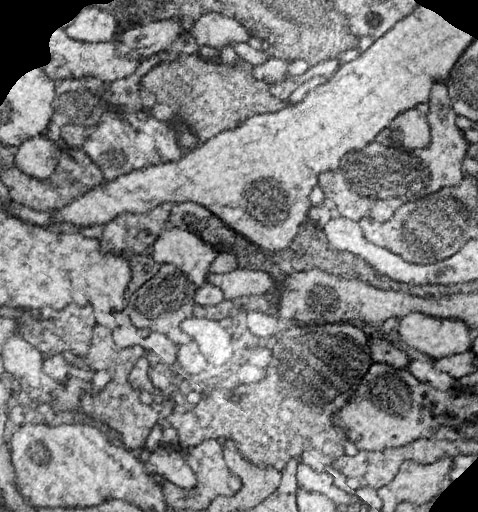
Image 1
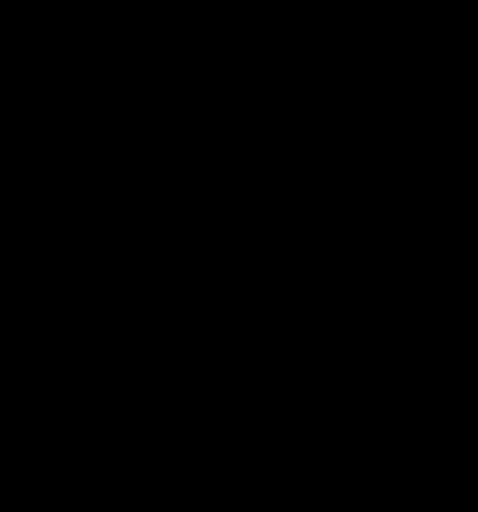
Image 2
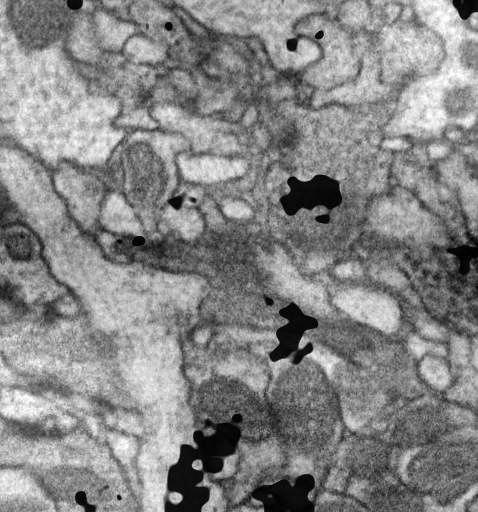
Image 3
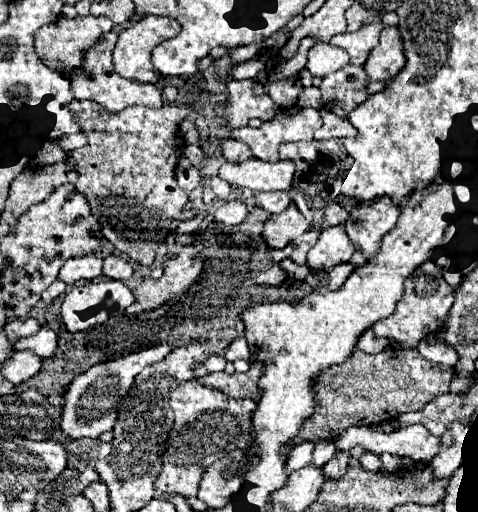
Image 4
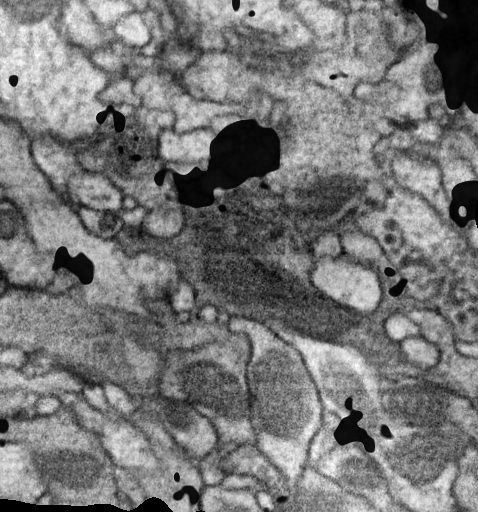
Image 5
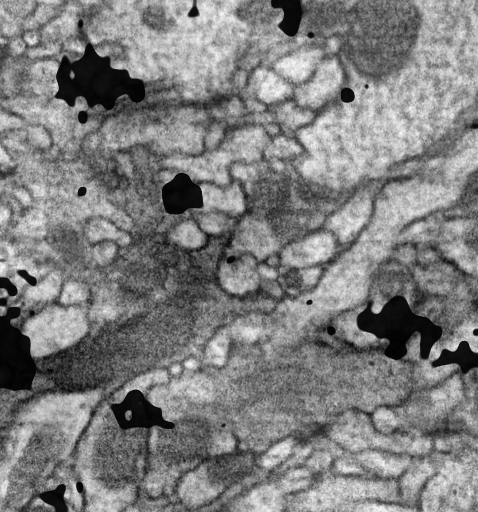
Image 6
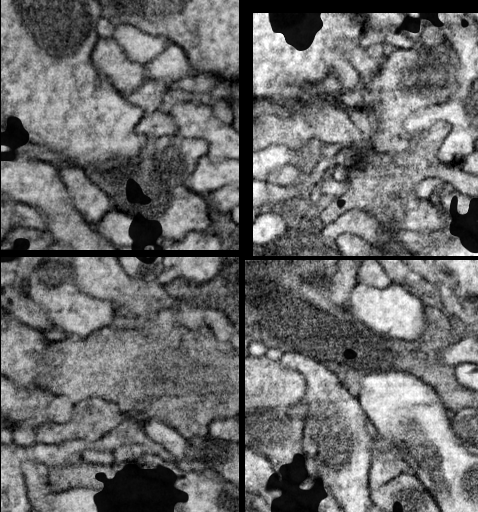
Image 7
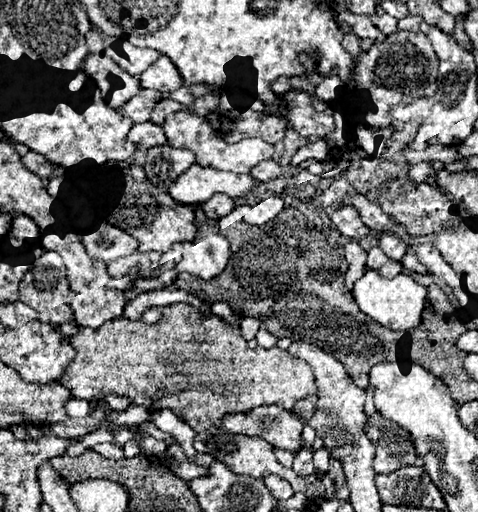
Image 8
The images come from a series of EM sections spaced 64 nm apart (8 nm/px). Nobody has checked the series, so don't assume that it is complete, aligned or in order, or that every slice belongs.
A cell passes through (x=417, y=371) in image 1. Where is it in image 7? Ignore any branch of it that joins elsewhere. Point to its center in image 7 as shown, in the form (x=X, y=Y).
(x=391, y=264)

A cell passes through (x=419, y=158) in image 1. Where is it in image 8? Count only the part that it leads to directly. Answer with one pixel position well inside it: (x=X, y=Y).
(x=278, y=428)

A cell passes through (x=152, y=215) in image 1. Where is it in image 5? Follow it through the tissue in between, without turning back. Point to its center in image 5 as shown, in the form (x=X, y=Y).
(x=59, y=162)

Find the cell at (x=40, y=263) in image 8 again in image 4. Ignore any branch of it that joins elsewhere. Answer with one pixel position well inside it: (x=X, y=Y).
(x=426, y=300)

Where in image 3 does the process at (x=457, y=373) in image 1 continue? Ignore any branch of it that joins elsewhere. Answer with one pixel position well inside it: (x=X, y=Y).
(x=433, y=329)

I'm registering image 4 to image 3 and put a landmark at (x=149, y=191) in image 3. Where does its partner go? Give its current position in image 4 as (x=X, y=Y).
(x=318, y=201)

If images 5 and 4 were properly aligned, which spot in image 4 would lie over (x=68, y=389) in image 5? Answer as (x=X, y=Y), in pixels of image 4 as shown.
(x=350, y=446)

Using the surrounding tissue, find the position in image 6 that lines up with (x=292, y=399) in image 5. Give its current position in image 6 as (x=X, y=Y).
(x=103, y=451)

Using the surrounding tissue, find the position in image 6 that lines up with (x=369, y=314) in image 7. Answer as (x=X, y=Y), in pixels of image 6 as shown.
(x=78, y=330)

